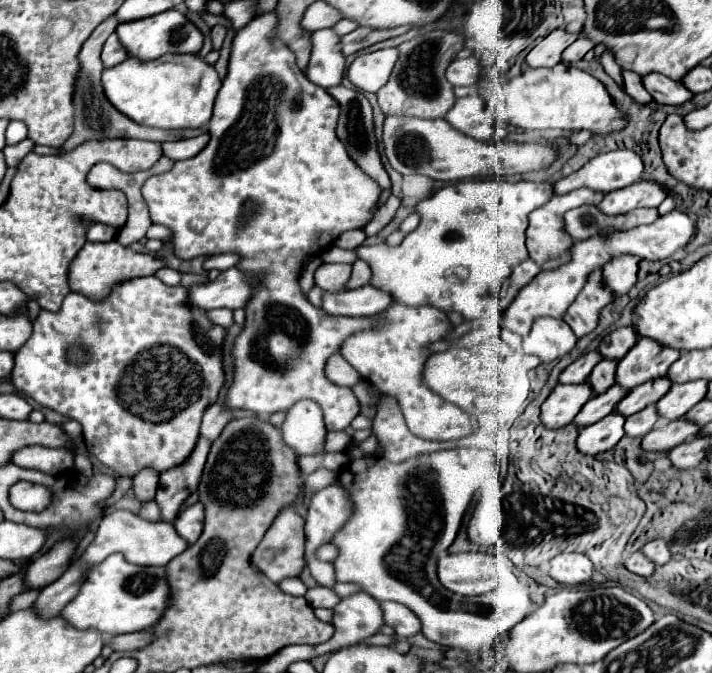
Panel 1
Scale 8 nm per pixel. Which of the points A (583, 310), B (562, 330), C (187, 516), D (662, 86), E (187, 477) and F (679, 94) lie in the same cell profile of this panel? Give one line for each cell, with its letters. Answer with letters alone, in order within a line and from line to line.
A
B
C
D F
E

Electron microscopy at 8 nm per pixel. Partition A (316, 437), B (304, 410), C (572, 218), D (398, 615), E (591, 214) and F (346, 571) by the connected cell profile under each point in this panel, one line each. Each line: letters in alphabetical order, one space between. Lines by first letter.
A B
C E
D
F

